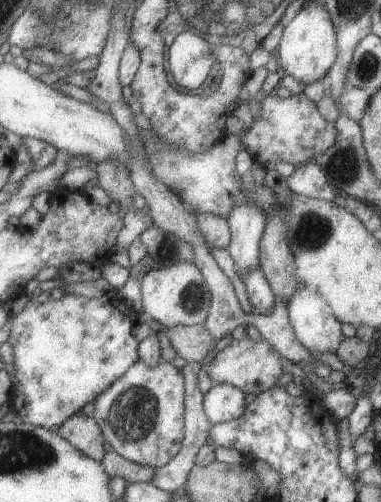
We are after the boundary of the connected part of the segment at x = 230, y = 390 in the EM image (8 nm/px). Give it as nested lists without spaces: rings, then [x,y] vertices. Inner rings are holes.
[[[214,383],[203,395],[204,414],[212,425],[236,420],[244,412],[244,397],[238,388],[230,384]]]

